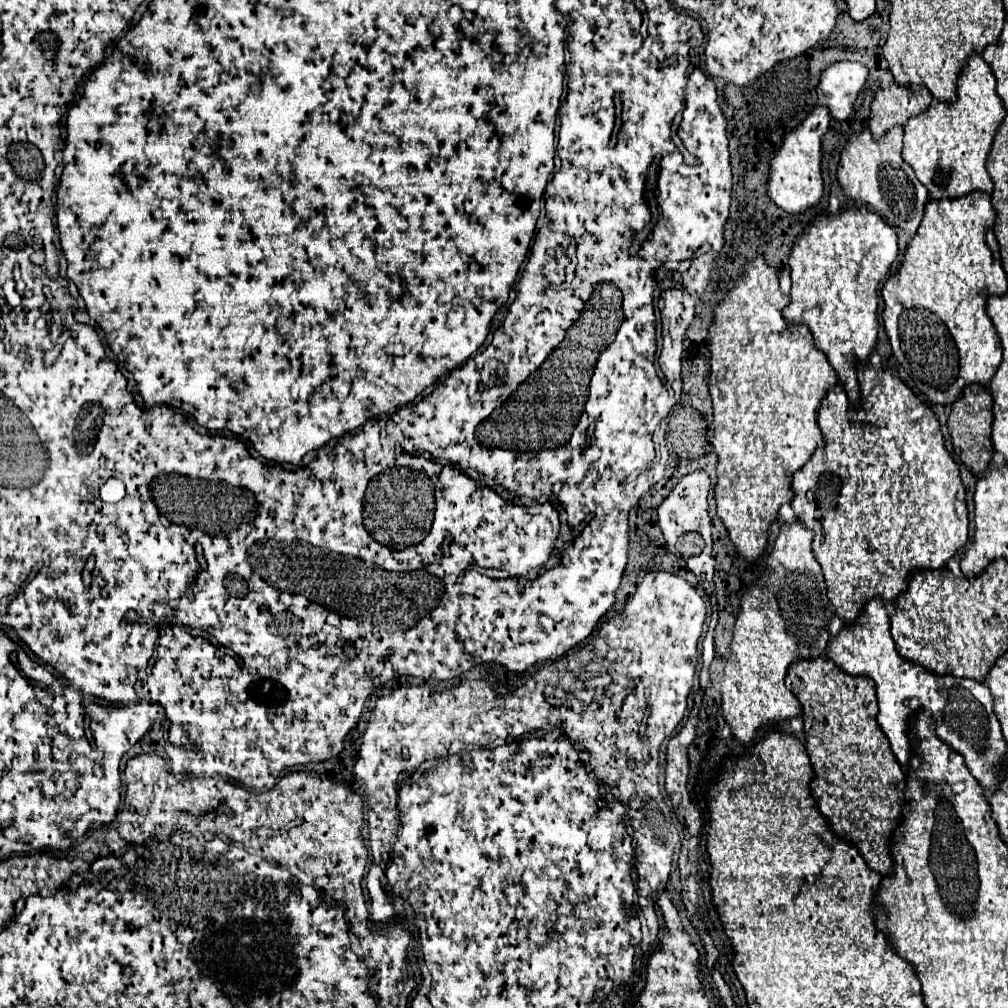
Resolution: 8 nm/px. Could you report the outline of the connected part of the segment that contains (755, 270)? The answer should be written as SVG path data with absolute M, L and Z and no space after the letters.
M755 258L743 264L743 274L735 280L733 288L725 294L725 298L717 304L715 308L715 316L713 322L709 326L709 354L711 354L711 374L709 374L709 394L713 400L713 430L715 430L715 452L717 452L717 486L715 486L715 502L717 502L717 514L723 520L725 528L729 530L731 542L737 546L741 558L753 562L757 560L767 544L767 534L769 534L769 524L773 520L777 520L777 510L783 502L791 502L793 500L793 490L791 490L791 474L799 468L803 468L803 464L807 462L807 458L811 458L813 450L823 446L823 434L817 426L817 408L821 404L821 400L825 398L827 390L833 388L837 384L837 374L831 368L831 364L827 362L825 354L821 350L815 348L813 344L813 336L809 332L807 326L801 324L791 324L783 318L783 308L789 304L789 296L785 296L779 288L779 276L777 276L777 268L769 266L763 258Z

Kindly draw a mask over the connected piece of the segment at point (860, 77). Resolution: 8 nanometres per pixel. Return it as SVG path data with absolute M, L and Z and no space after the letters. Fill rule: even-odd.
M835 62L823 70L817 84L819 104L829 108L831 118L847 120L857 94L867 80L867 68L859 62Z

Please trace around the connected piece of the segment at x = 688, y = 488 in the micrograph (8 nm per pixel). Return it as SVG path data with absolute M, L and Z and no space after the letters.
M703 470L687 474L663 500L663 504L657 508L657 520L659 528L667 540L667 548L671 554L689 558L686 561L687 568L692 571L699 580L712 582L715 572L715 561L712 555L713 540L711 533L711 520L707 514L707 496L711 490L709 476Z

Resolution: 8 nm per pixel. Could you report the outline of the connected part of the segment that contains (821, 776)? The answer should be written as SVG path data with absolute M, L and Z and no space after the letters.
M805 658L793 662L787 668L785 676L787 688L799 698L803 706L803 730L805 730L805 748L813 766L813 780L809 784L811 794L817 802L819 812L827 818L829 828L835 836L855 844L859 854L865 858L867 866L881 876L891 874L893 860L889 854L889 838L899 824L899 812L905 804L905 772L889 748L889 740L877 724L877 698L875 698L875 682L867 680L867 676L851 676L839 670L831 660Z

